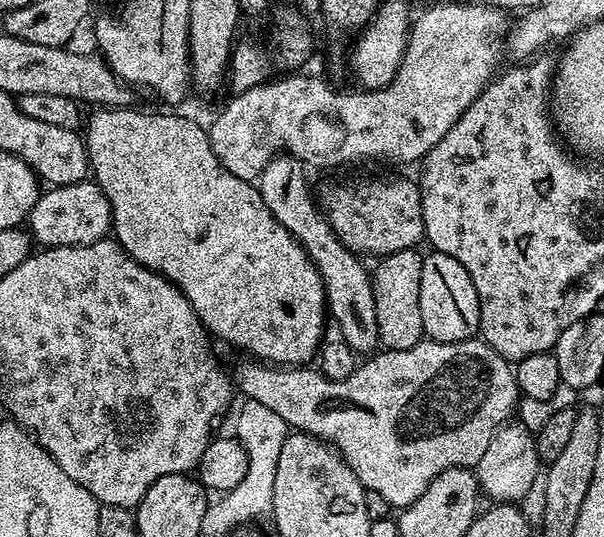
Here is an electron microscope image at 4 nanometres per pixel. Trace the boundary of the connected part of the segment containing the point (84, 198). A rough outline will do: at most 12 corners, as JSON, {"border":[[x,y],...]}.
{"border":[[94,181],[51,187],[29,216],[40,248],[80,247],[111,231]]}

